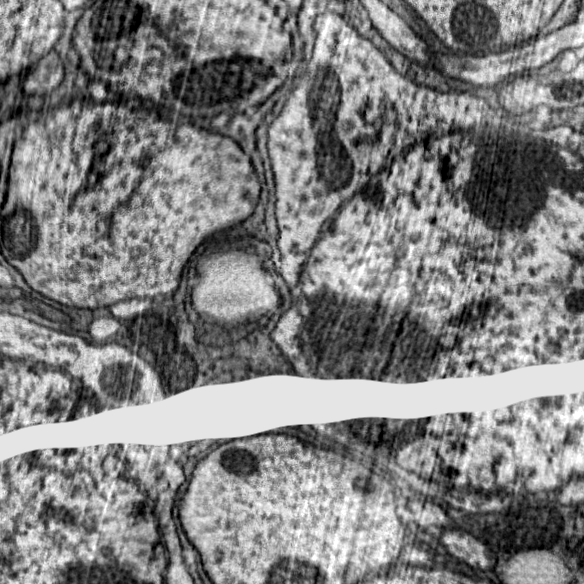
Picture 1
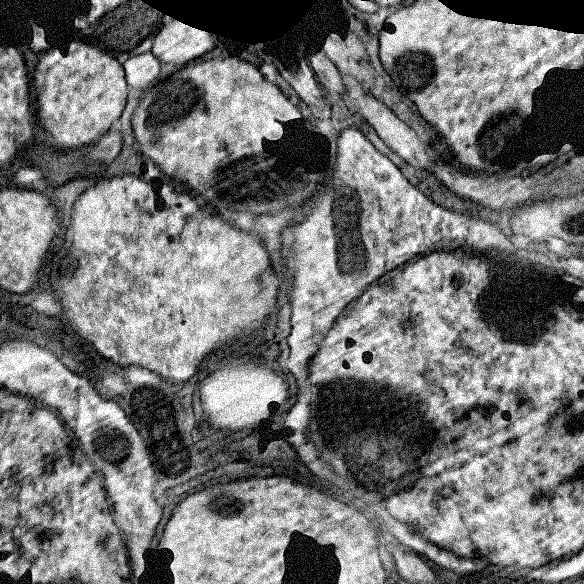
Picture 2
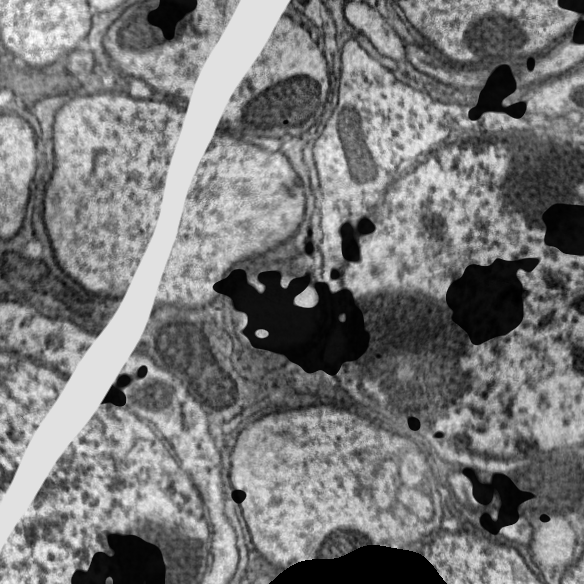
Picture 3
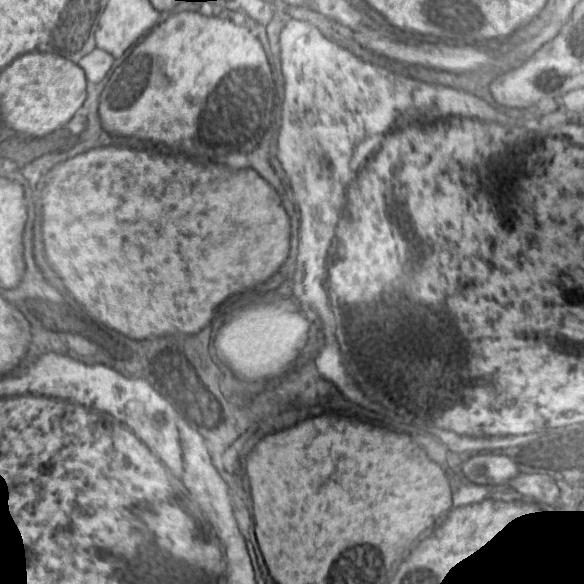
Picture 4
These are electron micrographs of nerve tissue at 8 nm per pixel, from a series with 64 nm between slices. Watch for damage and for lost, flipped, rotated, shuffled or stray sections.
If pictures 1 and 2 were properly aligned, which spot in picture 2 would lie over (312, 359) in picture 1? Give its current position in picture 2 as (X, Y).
(319, 444)

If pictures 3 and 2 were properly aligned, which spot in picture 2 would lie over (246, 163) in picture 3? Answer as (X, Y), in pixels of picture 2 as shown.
(222, 245)

